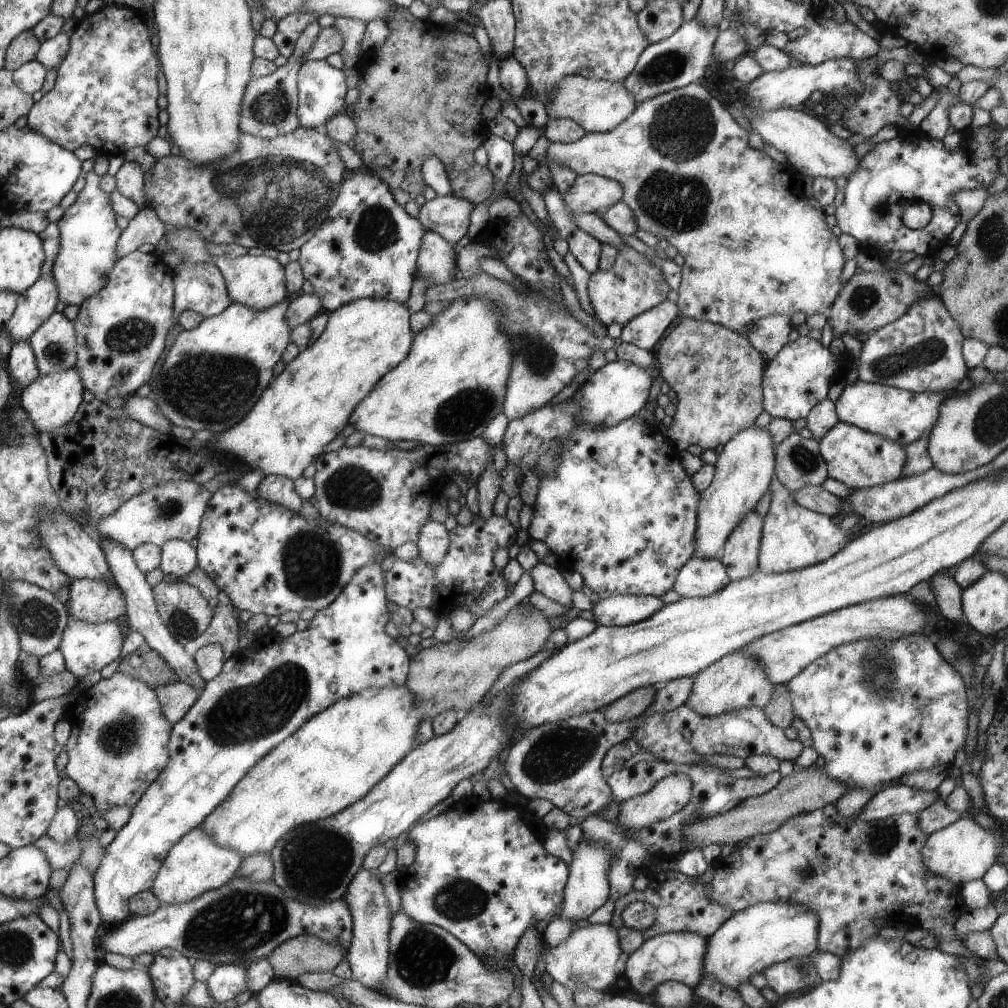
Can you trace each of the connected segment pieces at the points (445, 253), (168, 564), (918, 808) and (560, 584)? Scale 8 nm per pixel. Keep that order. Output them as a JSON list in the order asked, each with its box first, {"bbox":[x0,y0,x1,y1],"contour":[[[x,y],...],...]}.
[{"bbox":[420,231,458,286],"contour":[[[428,231],[428,238],[423,238],[424,250],[420,255],[420,272],[424,279],[430,279],[431,286],[454,282],[457,273],[458,254],[453,244],[441,235]]]},{"bbox":[160,539,197,580],"contour":[[[172,539],[162,546],[163,556],[160,568],[165,574],[174,574],[179,580],[183,580],[192,574],[197,565],[197,549],[188,541]]]},{"bbox":[858,784,936,821],"contour":[[[902,784],[885,788],[866,801],[858,818],[873,821],[904,813],[922,813],[936,800],[936,791],[923,791]]]},{"bbox":[528,562,572,608],"contour":[[[538,562],[528,570],[531,574],[536,591],[564,606],[572,608],[572,587],[567,584],[557,567]]]}]

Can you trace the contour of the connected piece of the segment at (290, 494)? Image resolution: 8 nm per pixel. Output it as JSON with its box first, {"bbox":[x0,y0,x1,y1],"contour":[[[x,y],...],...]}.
{"bbox":[257,475,302,512],"contour":[[[282,475],[265,476],[257,486],[257,493],[268,502],[299,512],[302,498],[296,492],[295,481]]]}

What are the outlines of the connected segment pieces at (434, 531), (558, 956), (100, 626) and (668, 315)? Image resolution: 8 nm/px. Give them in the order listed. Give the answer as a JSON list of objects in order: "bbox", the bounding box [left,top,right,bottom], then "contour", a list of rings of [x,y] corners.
[{"bbox":[417,522,451,565],"contour":[[[427,522],[422,528],[417,546],[419,556],[427,563],[439,565],[448,554],[451,545],[449,531],[442,523]]]},{"bbox":[545,923,620,992],"contour":[[[594,923],[587,928],[576,928],[566,940],[548,950],[545,971],[554,981],[562,983],[572,992],[576,988],[592,988],[604,992],[614,976],[614,964],[620,956],[620,943],[619,930],[610,924]]]},{"bbox":[60,618,126,679],"contour":[[[73,618],[66,629],[60,649],[67,658],[68,669],[83,679],[98,670],[102,672],[108,664],[118,660],[124,650],[124,642],[126,642],[126,636],[118,622],[93,623]]]},{"bbox":[620,302,680,350],"contour":[[[661,302],[622,326],[620,340],[644,350],[652,350],[677,316],[680,316],[677,304]]]}]

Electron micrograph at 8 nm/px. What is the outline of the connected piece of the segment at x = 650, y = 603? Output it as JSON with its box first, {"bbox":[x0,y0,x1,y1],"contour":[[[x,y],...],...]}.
{"bbox":[593,595,664,627],"contour":[[[610,595],[593,606],[598,625],[619,627],[646,620],[658,612],[664,602],[650,595]]]}

